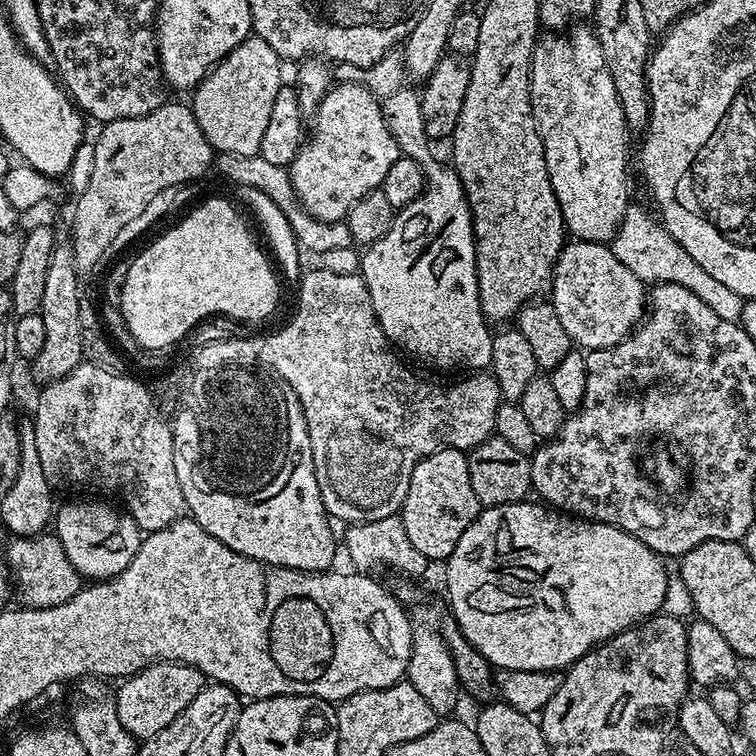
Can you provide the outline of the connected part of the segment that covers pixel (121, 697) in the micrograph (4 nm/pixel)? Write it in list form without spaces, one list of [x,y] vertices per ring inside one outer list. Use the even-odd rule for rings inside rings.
[[[166,660],[149,664],[141,672],[121,679],[119,684],[120,689],[114,692],[118,722],[126,726],[134,739],[143,742],[166,730],[166,726],[170,726],[170,722],[174,722],[174,718],[178,718],[178,714],[182,714],[182,710],[186,710],[194,698],[198,698],[200,691],[206,687],[206,677],[194,666]]]

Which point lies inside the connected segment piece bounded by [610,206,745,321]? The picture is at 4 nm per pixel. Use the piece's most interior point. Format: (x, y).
(642, 244)

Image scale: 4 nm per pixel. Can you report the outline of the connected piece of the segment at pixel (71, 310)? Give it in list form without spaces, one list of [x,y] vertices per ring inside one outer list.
[[[57,243],[54,254],[50,256],[50,270],[46,272],[46,290],[42,292],[40,317],[46,325],[46,339],[42,351],[30,362],[34,375],[40,379],[41,385],[54,382],[58,378],[66,378],[70,370],[74,370],[85,359],[82,342],[82,318],[80,317],[80,276],[74,262],[74,250],[71,243]]]

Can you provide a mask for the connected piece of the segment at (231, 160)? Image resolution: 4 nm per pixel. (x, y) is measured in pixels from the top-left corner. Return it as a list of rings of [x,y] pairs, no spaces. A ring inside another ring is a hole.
[[[221,152],[214,160],[215,171],[220,171],[230,183],[236,184],[240,188],[253,188],[262,190],[262,194],[270,194],[274,202],[282,209],[282,214],[286,214],[290,226],[296,235],[296,241],[300,244],[305,253],[308,252],[340,252],[344,247],[352,244],[352,235],[348,229],[347,223],[322,222],[316,220],[302,206],[302,202],[297,198],[296,191],[292,185],[292,179],[288,173],[288,168],[274,166],[271,162],[266,162],[266,158],[261,156],[243,156],[242,154],[230,154]]]

